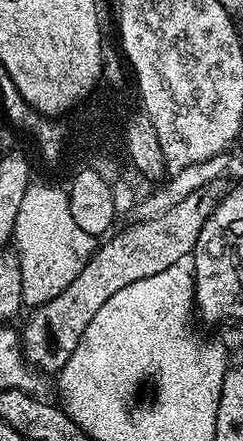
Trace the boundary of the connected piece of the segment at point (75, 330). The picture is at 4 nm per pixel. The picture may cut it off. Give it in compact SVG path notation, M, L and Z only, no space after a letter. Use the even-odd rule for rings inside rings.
M218 180L204 184L165 216L134 221L134 226L127 227L122 234L114 233L105 240L110 242L102 246L100 243L71 284L64 286L51 300L28 311L29 319L19 330L21 353L26 362L37 368L50 366L53 372L59 372L63 364L71 360L71 352L75 352L75 344L79 344L83 332L87 332L87 324L95 320L95 312L99 312L99 308L103 308L115 292L127 288L127 284L135 284L135 280L155 276L155 272L184 263L185 257L196 251L199 232L203 232L206 220L213 215L213 209L227 193L226 183L223 183Z

